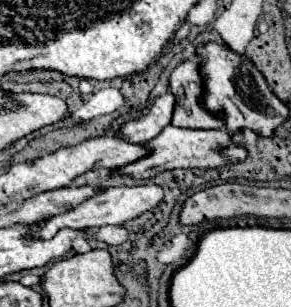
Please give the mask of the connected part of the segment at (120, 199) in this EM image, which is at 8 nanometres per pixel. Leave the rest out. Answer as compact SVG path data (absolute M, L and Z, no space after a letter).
M142 184L142 186L122 186L122 188L106 188L96 192L94 196L90 196L88 200L84 200L82 204L78 204L76 208L52 216L48 218L40 228L30 232L30 238L38 238L38 240L50 240L58 234L58 230L62 228L72 228L72 230L88 230L88 228L102 228L102 226L120 226L136 216L140 216L142 212L152 210L154 206L158 206L158 202L162 200L164 192L160 186L150 186L150 184Z

